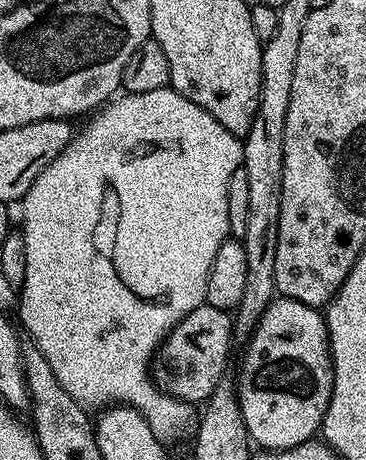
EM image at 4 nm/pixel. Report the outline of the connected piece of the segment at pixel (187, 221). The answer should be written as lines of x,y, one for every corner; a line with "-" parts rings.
157,88
157,92
124,93
122,97
108,101
90,119
92,122
80,134
78,131
72,137
71,143
57,156
57,160
53,160
53,164
46,166
37,180
33,180
29,192
21,200
22,205
27,205
27,275
18,291
19,310
27,314
26,333
35,341
37,348
41,348
43,354
47,350
67,350
67,354
63,354
63,358
67,358
67,366
75,366
75,362
71,362
71,358
75,358
71,350
107,350
107,382
103,382
103,370
95,370
95,374
99,374
99,394
115,394
116,404
122,402
122,405
140,410
149,428
153,428
153,436
157,436
159,442
172,444
187,429
192,429
193,406
190,402
181,402
170,394
164,394
155,385
149,367
167,333
184,316
193,312
193,308
204,305
207,301
209,268
213,268
217,248
221,248
221,244
229,237
229,180
233,180
233,172
237,172
243,165
243,144
240,135
217,124
217,120
213,120
205,108
193,104
193,100
181,96
173,89

